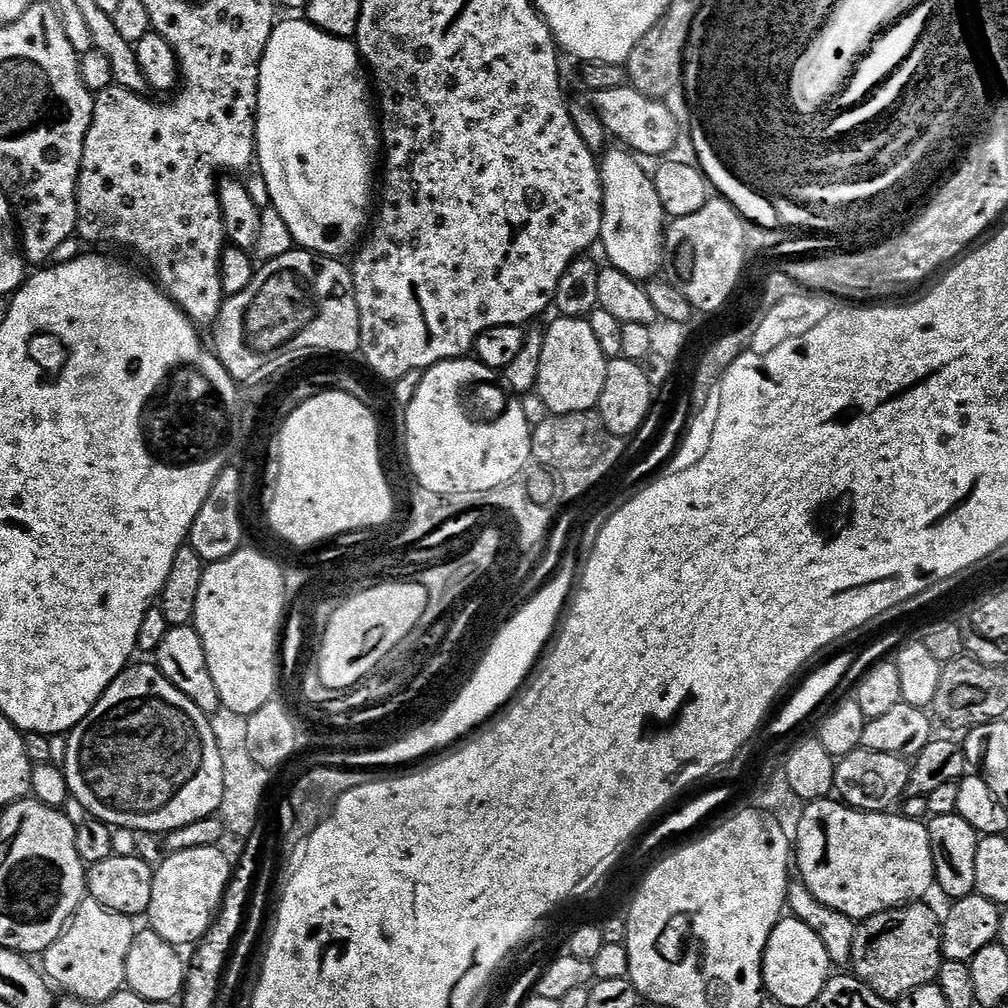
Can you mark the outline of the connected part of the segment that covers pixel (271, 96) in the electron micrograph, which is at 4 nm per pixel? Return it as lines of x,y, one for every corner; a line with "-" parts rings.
304,18
281,19
272,29
260,63
256,154
259,175
264,177
270,190
271,207
282,216
303,251
344,258
361,243
374,208
372,156
379,152
381,155
382,133
374,107
374,92
355,43
343,36
326,34

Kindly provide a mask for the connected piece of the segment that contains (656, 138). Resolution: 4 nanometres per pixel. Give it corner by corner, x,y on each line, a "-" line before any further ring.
631,86
593,92
590,98
590,103
602,118
609,137
616,139
617,136
620,139
617,141
629,146
641,157
667,157
671,153
668,151
680,140
682,125
675,120
673,114
670,114
670,110
667,108
664,100
650,98

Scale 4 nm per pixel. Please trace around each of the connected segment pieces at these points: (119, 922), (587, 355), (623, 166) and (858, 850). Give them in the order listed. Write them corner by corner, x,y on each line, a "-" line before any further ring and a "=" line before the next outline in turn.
85,898
72,916
63,934
42,953
42,972
57,989
65,988
69,997
85,1000
90,1006
98,1006
115,996
126,984
126,954
130,954
130,942
134,942
138,931
137,921
114,910
106,910
97,900
=
561,315
544,332
542,362
538,366
535,393
542,398
553,416
593,411
606,386
610,357
598,346
598,338
587,318
=
612,146
603,153
599,161
604,183
604,226
600,240
611,267
630,278
648,282
659,277
660,267
666,264
666,217
656,181
639,162
624,146
=
836,798
826,800
813,800
803,805
804,813
800,816
800,821
796,824
796,832
794,828
794,864
800,867
799,879
812,892
814,898
818,898
818,902
822,902
822,906
830,906
830,910
838,910
838,914
846,914
850,919
857,922
866,922
871,916
877,916
890,908
903,908
905,904
920,902
925,899
931,888
936,884
936,867
934,866
934,854
932,853
932,843
930,842
930,834
928,833
927,823
921,822
919,819
912,819
907,814
900,816
892,816
891,811
886,812
859,812
856,808
849,808
847,804

